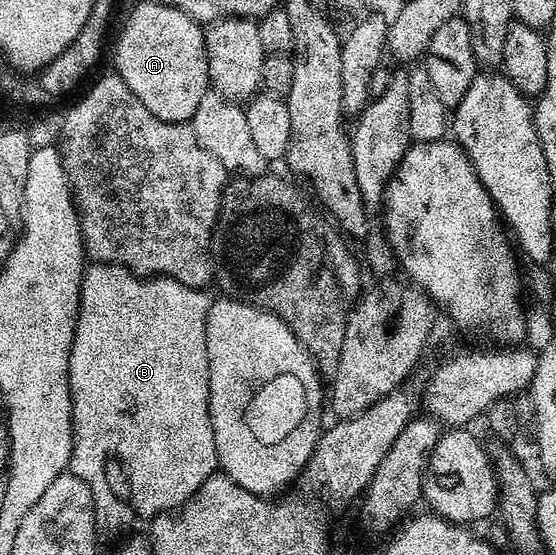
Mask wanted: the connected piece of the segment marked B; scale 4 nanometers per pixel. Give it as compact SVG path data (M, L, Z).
M89 263L84 270L82 290L80 291L80 313L76 319L76 333L70 350L68 367L68 385L72 399L72 453L68 459L67 471L73 472L82 482L95 483L111 456L120 460L130 482L130 504L135 515L155 518L161 514L171 513L180 508L214 475L218 468L214 430L210 426L208 409L208 351L206 350L206 322L212 300L207 291L191 288L168 276L137 276L136 273L123 268L121 264Z

